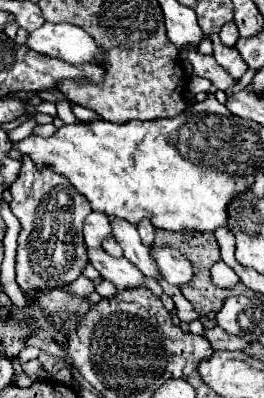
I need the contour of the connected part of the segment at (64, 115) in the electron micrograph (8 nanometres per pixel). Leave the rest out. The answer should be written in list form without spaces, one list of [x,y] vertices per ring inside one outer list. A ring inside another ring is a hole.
[[[68,101],[56,103],[58,108],[57,116],[67,125],[69,124],[85,124],[79,118],[76,118],[72,112],[71,104]]]

